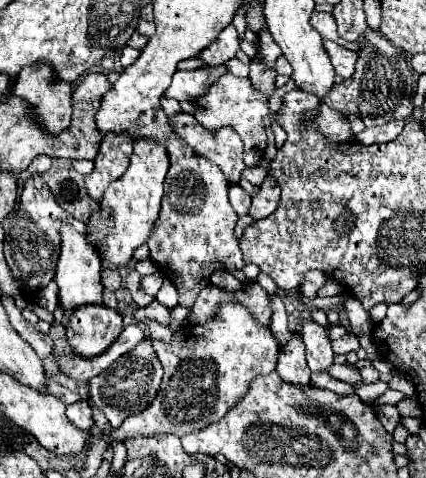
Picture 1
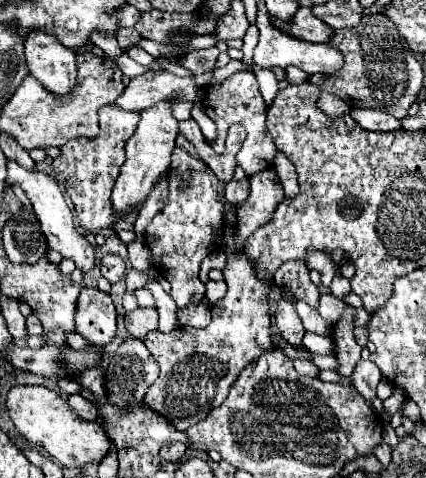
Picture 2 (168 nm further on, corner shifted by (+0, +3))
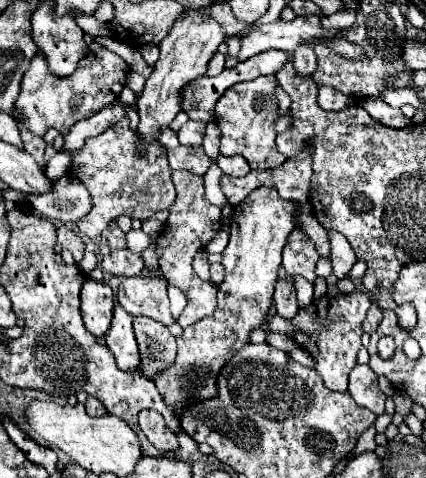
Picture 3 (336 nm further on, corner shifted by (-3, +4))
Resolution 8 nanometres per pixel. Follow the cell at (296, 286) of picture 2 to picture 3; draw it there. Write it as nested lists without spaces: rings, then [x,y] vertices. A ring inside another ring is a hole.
[[[294,229],[288,235],[288,241],[282,251],[282,267],[286,271],[286,277],[294,279],[296,275],[300,277],[304,275],[310,283],[314,283],[316,281],[316,275],[314,275],[316,261],[318,261],[318,253],[314,249],[314,243],[304,233]]]

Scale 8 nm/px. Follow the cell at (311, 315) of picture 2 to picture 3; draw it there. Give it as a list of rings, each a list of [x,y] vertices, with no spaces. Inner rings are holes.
[[[294,277],[294,287],[296,287],[296,293],[298,293],[298,305],[300,309],[306,309],[308,305],[312,305],[314,301],[314,287],[304,279],[304,277]]]

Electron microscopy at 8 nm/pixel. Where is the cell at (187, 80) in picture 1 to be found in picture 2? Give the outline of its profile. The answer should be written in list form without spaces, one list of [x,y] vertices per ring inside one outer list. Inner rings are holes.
[[[147,70],[145,74],[131,78],[123,94],[113,102],[113,106],[129,112],[139,112],[143,108],[157,104],[159,100],[177,98],[197,102],[197,82],[193,80],[193,76],[183,78],[169,72]]]

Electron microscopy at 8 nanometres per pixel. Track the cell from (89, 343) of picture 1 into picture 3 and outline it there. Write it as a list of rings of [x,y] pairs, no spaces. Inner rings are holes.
[[[86,279],[80,293],[82,319],[86,329],[94,337],[104,337],[112,323],[114,313],[114,293],[106,283]]]

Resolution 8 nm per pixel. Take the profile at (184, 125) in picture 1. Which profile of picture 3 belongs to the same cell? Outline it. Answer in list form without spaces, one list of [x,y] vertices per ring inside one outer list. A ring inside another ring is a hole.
[[[188,121],[186,125],[182,125],[182,129],[178,131],[180,145],[194,145],[194,147],[202,147],[204,127],[206,127],[204,121]]]

